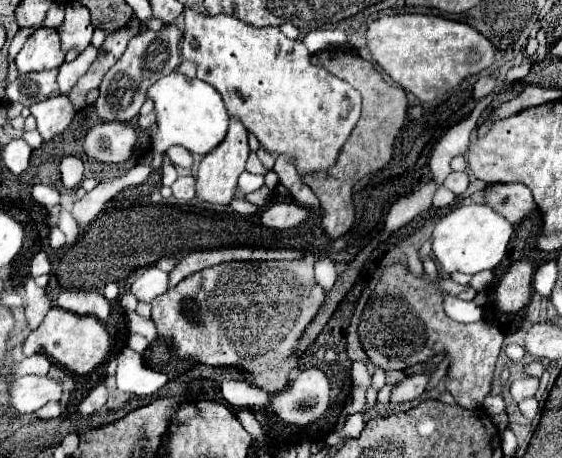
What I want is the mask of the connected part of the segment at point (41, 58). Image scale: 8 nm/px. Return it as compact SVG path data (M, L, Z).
M40 28L18 52L16 66L20 74L58 68L64 62L60 38L54 28Z

